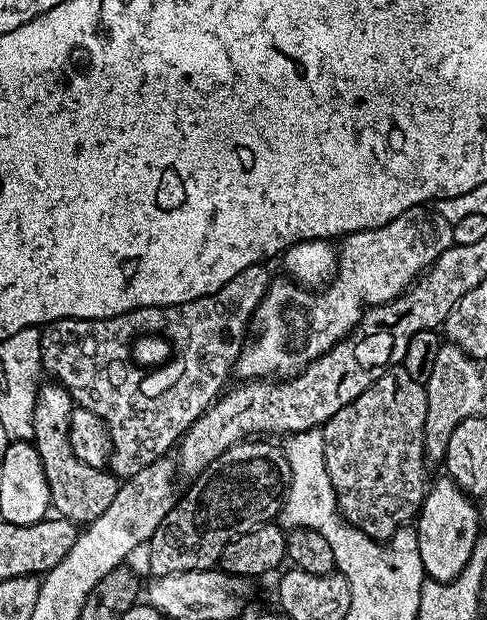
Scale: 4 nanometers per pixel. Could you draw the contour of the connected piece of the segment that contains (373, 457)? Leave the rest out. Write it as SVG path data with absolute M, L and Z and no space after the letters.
M398 365L390 370L383 372L373 384L355 401L343 405L339 413L335 413L323 424L325 432L325 465L327 467L327 477L331 479L331 485L337 498L337 510L341 512L341 518L348 524L353 524L359 530L378 541L389 540L395 532L406 525L412 524L417 518L417 513L421 509L421 502L425 499L427 490L427 479L425 483L425 422L427 421L427 397L425 396L425 384L415 381L411 373L407 373L404 366Z

